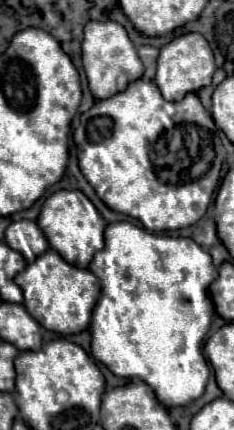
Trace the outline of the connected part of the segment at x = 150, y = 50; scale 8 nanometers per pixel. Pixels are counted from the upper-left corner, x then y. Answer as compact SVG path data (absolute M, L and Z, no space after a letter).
M140 46L140 48L138 48L138 54L140 54L140 60L142 60L144 68L146 68L144 78L146 78L146 80L152 80L152 78L154 78L154 74L156 74L158 48L154 48L154 46Z

